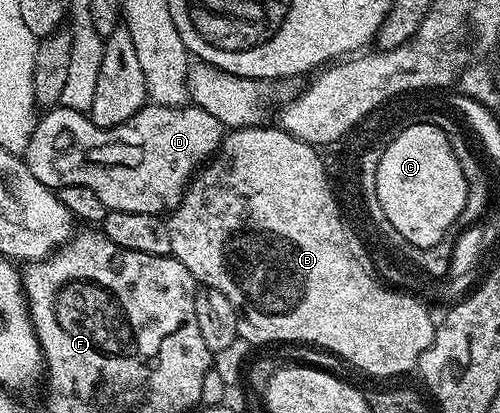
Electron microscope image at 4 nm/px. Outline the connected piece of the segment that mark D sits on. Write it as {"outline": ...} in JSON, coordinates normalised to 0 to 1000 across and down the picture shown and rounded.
{"outline":[[[126,257],[106,259],[90,269],[96,271],[90,281],[86,274],[78,283],[72,317],[64,322],[64,341],[52,370],[56,409],[68,431],[76,431],[76,441],[100,460],[136,446],[166,446],[196,475],[216,508],[228,513],[302,523],[328,518],[328,511],[334,516],[366,484],[388,419],[402,404],[398,397],[408,385],[414,390],[438,361],[444,303],[436,286],[390,257],[366,266],[312,257],[302,266],[304,293],[288,320],[288,351],[252,351],[240,368],[240,407],[230,407],[208,390],[204,361],[188,361],[178,378],[168,361],[170,274],[142,271]]]}

